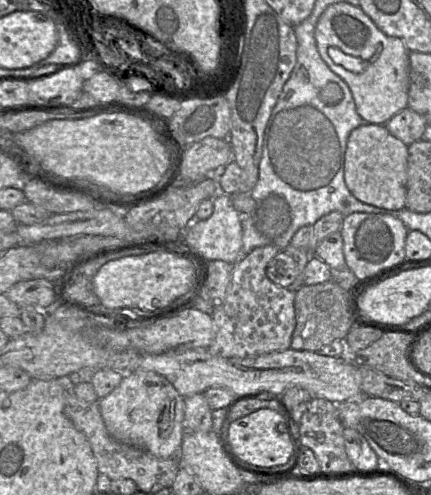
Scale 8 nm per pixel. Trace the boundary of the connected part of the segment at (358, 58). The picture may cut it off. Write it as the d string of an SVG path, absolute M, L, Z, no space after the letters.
M329 5L317 22L315 40L324 62L349 86L364 123L385 125L408 107L409 50L400 38L383 33L358 5Z

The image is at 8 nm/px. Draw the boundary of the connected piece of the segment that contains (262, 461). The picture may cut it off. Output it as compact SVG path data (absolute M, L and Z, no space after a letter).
M260 409L230 424L226 423L226 438L236 455L254 466L281 469L289 465L292 442L287 429L287 420L276 409Z

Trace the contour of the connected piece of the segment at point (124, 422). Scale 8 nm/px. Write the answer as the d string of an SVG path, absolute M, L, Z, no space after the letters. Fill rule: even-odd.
M137 370L123 375L120 384L98 400L98 405L105 427L114 439L145 449L160 459L177 457L180 462L184 398L164 376Z

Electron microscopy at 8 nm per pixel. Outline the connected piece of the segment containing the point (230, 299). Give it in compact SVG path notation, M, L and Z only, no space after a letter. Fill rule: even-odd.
M267 245L242 255L234 264L224 302L212 315L215 339L208 350L213 355L225 358L249 357L290 348L295 328L295 293L274 284L266 275L268 263L281 251L291 256L296 266L300 267L307 265L312 257L306 248L288 245L280 250Z

